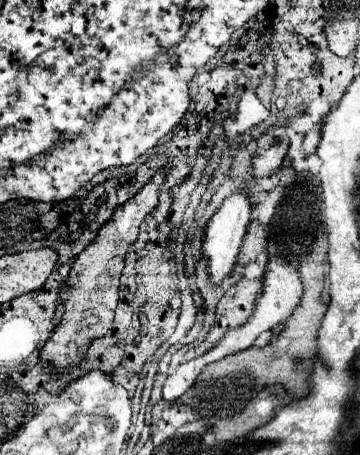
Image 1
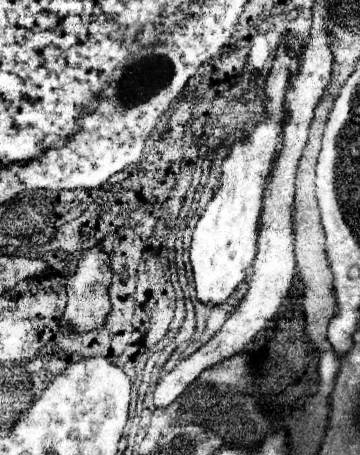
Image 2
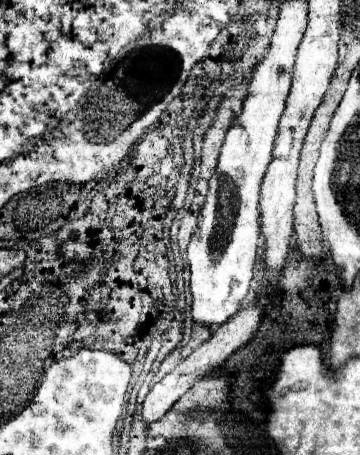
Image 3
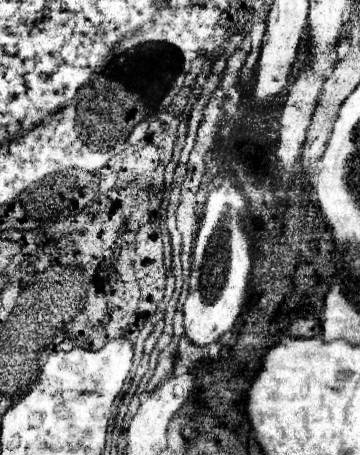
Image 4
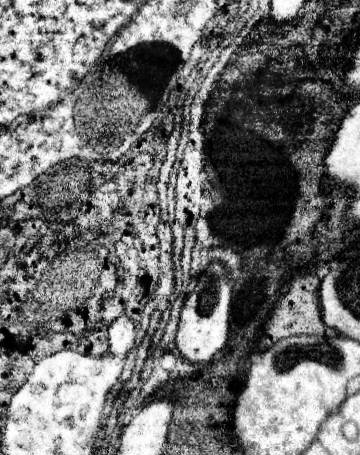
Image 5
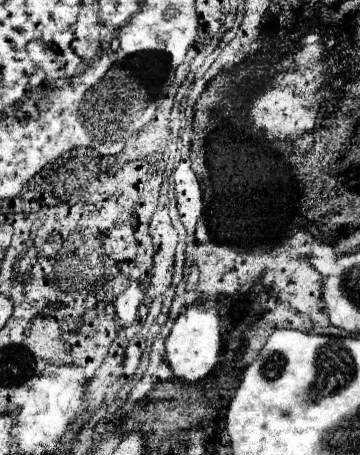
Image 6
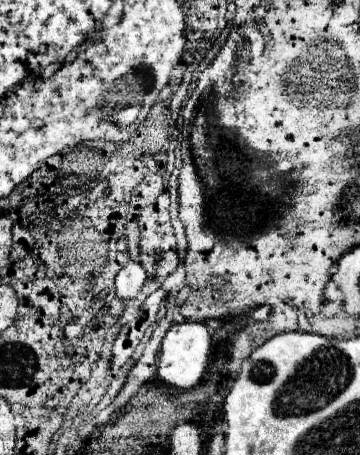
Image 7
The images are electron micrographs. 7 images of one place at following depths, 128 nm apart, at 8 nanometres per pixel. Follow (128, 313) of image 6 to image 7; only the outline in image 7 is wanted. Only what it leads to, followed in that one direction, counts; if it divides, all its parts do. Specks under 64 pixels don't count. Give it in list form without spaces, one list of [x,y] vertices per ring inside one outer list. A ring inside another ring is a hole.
[[[128,262],[116,276],[116,294],[122,300],[134,298],[146,280],[146,270],[140,262]]]

